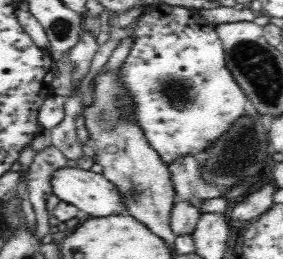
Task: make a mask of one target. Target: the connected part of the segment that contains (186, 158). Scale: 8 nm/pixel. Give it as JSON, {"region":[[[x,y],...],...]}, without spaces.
{"region":[[[185,154],[169,163],[171,180],[175,188],[177,201],[192,205],[203,214],[203,201],[222,197],[220,191],[211,185],[205,185],[199,177],[199,157]]]}

